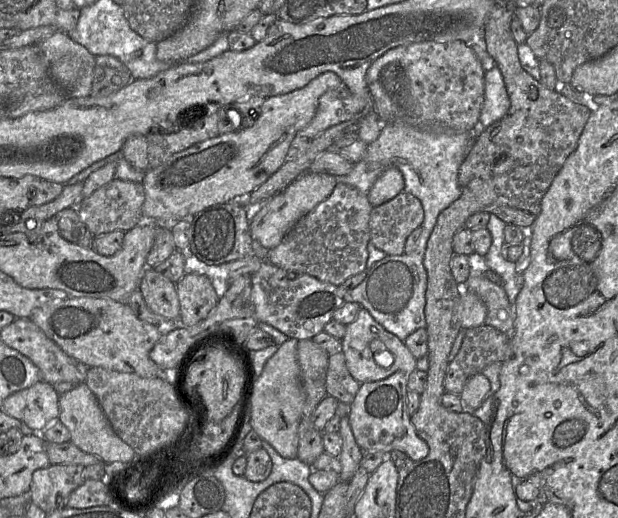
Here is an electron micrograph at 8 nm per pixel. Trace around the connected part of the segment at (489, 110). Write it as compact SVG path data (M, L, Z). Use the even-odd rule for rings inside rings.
M495 65L485 72L484 101L479 116L478 131L502 119L510 107L504 79Z

